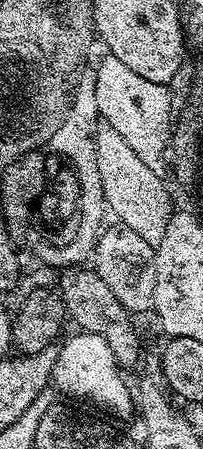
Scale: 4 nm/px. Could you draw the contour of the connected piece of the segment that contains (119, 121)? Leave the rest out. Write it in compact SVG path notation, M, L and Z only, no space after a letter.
M107 53L103 57L103 64L99 63L96 66L99 119L115 126L133 152L137 153L138 157L143 155L142 161L154 160L162 145L165 145L170 132L167 116L173 113L173 106L168 88L147 81L138 73L133 73L133 70L127 69L113 55Z

